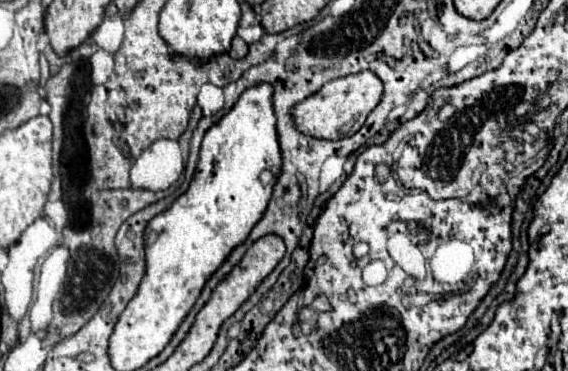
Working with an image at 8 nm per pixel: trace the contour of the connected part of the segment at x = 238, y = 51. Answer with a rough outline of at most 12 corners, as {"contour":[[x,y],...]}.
{"contour":[[242,37],[232,39],[228,55],[242,59],[248,53],[248,45]]}

